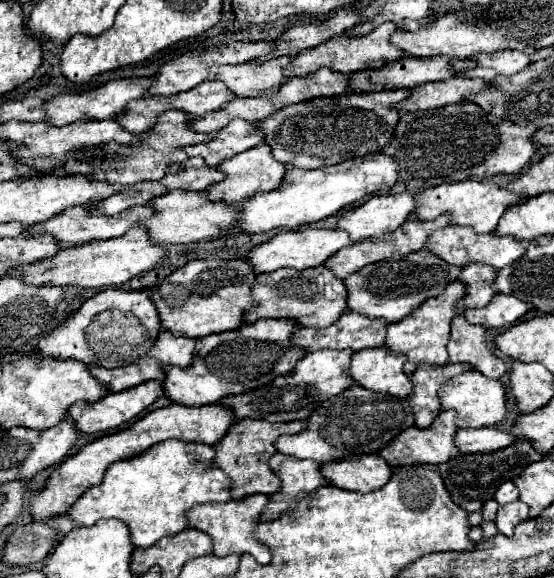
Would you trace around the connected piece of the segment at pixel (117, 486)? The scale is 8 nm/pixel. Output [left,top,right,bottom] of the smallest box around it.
[66,440,230,548]

